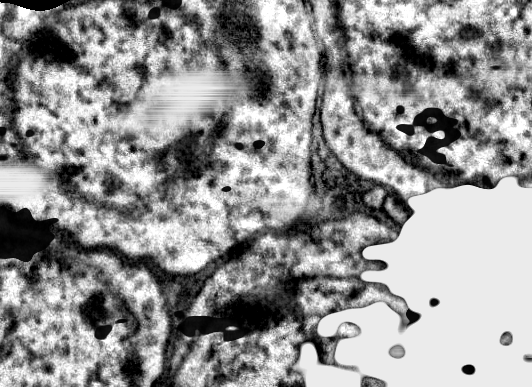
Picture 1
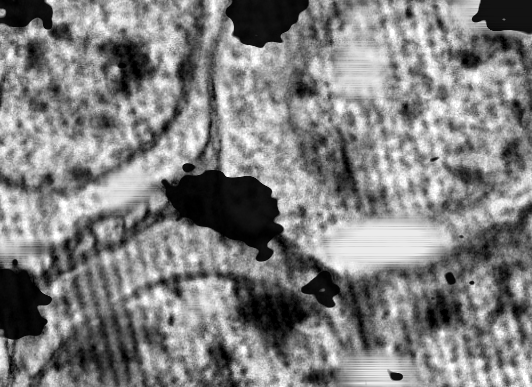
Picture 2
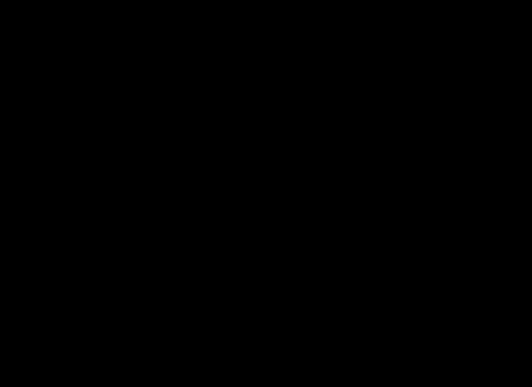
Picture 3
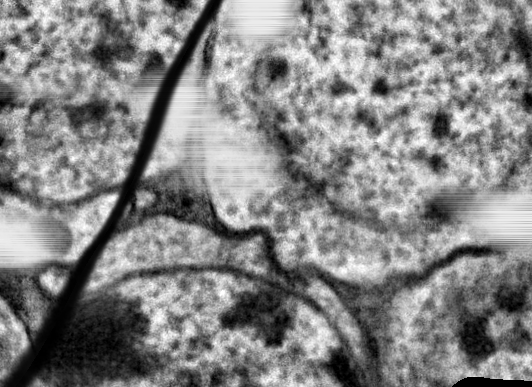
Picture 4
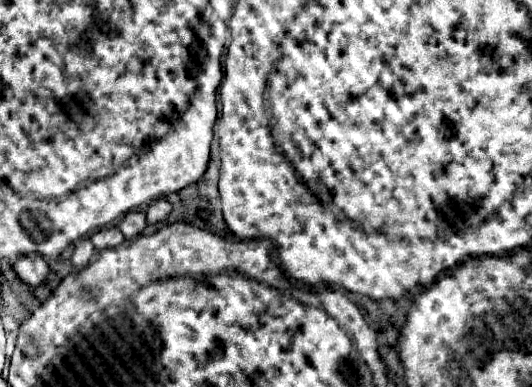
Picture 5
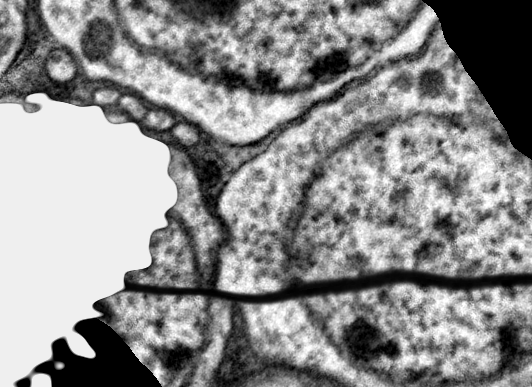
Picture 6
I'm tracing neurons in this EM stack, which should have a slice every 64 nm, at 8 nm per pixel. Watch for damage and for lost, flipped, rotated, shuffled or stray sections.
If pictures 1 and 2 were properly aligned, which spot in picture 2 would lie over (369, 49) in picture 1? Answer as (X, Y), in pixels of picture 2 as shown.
(162, 49)

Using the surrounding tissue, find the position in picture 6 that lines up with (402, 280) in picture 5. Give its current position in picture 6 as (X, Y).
(281, 341)

